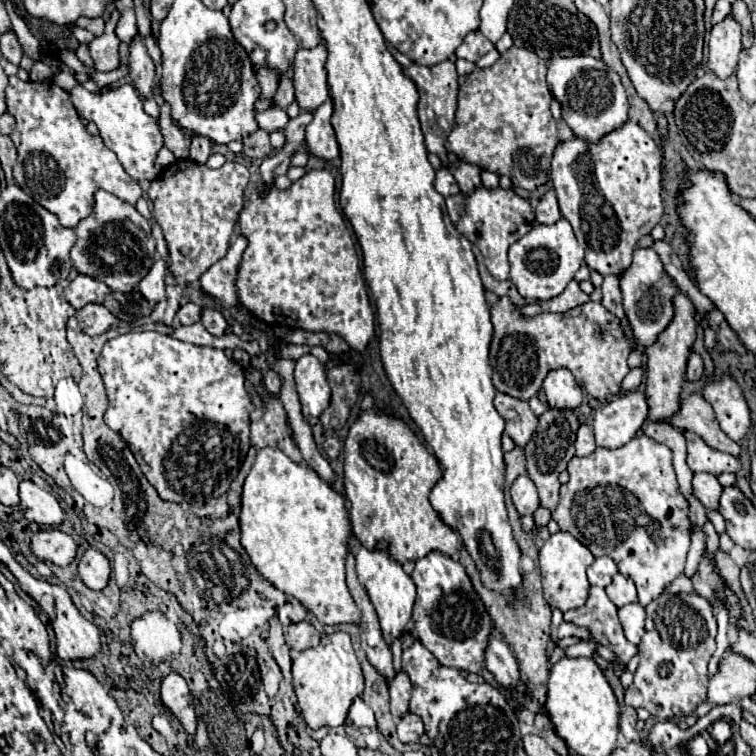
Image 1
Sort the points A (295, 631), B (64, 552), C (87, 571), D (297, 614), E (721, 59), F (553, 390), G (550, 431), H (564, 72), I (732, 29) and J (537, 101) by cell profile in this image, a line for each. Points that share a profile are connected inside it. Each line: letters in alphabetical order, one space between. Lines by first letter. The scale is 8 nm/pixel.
A
B
C
D
E I
F
G
H
J

